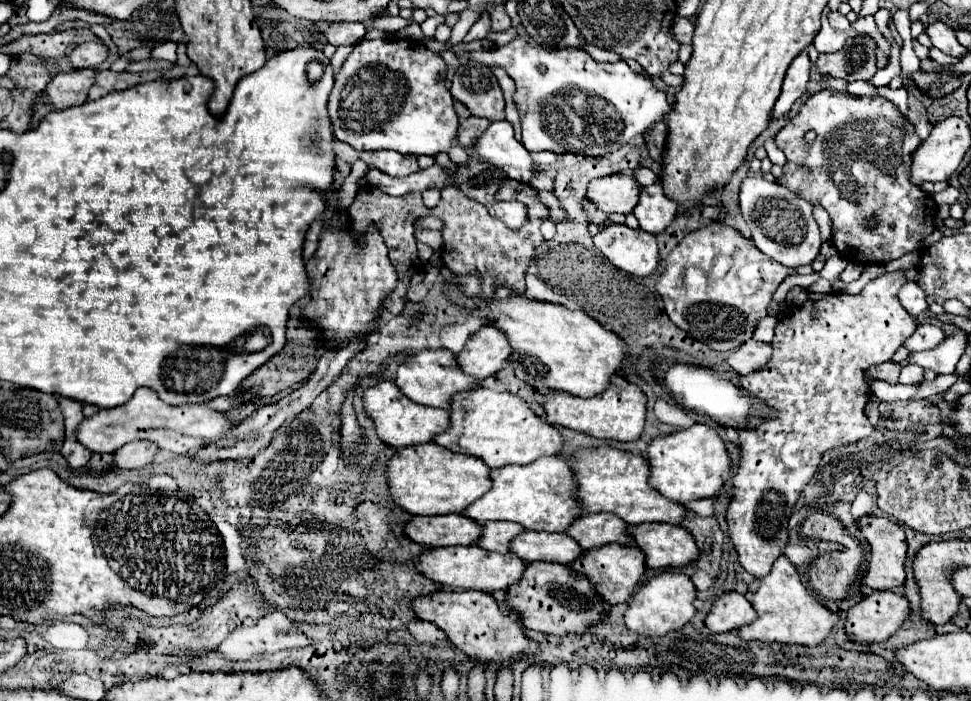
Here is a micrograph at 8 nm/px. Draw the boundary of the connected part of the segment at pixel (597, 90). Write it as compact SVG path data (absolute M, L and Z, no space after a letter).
M520 36L514 38L508 46L496 50L492 48L488 52L462 52L460 56L482 62L486 66L502 66L516 82L514 100L522 122L522 144L530 152L552 150L556 154L572 152L602 156L604 150L620 150L620 144L630 142L638 134L646 134L652 124L656 124L658 120L666 120L666 116L672 112L672 104L668 102L666 92L656 90L648 78L636 74L624 60L616 64L602 64L584 50L548 50L536 44L528 44Z

